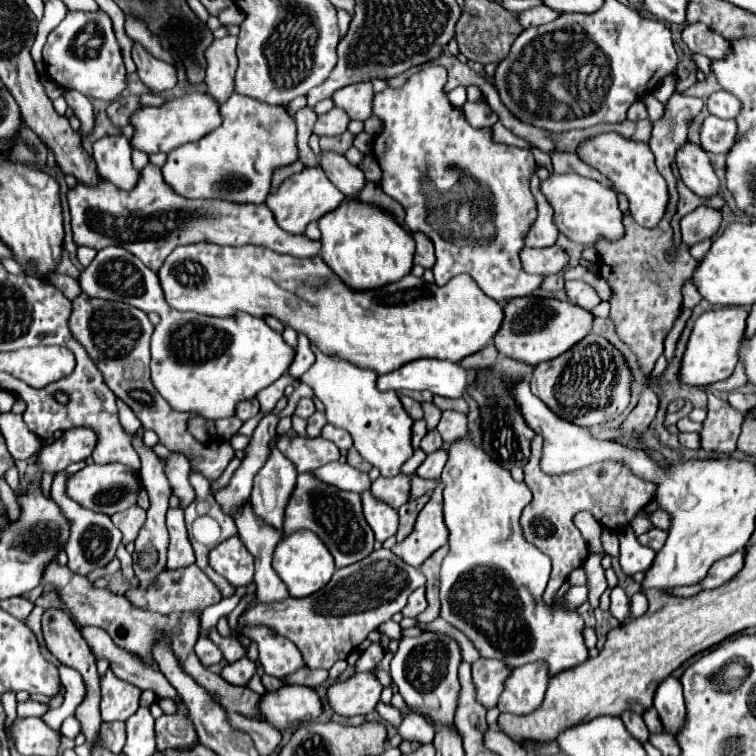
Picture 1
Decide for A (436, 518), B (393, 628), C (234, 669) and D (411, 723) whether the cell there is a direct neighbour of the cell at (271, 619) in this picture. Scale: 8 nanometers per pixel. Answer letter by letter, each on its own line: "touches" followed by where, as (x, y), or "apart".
A: touches (403, 560)
B: touches (384, 622)
C: apart
D: apart

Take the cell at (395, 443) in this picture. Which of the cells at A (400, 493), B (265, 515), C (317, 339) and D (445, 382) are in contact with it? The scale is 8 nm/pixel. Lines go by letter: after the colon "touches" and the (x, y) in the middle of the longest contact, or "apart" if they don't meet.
A: touches (389, 477)
B: apart
C: touches (345, 360)
D: touches (384, 390)

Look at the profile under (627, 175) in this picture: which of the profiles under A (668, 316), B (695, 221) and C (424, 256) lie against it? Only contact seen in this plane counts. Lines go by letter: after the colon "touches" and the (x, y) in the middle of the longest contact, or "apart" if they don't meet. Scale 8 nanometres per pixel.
A: touches (664, 213)
B: apart
C: apart

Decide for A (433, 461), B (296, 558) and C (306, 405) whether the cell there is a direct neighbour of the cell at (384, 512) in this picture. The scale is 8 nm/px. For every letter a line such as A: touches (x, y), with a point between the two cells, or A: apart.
A: apart
B: apart
C: apart

